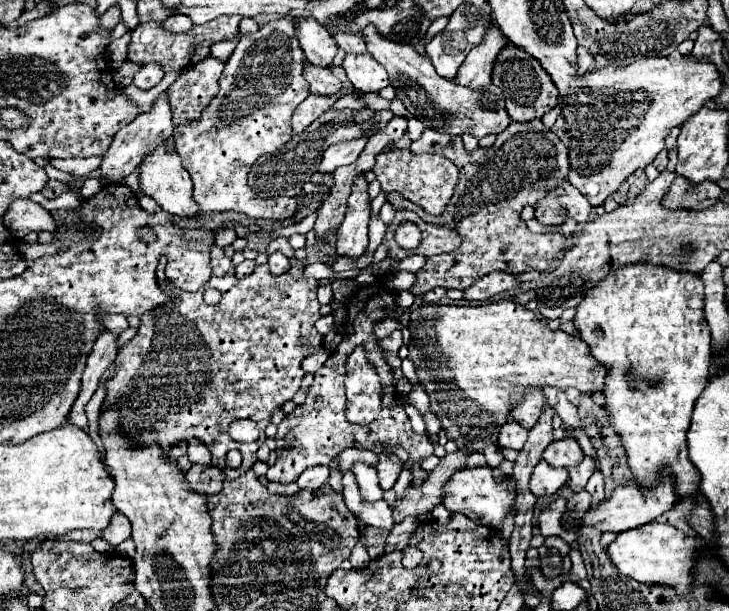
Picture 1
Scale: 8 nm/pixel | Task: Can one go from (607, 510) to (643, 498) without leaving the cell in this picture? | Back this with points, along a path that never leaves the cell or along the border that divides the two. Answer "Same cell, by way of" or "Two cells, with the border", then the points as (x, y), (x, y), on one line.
Same cell, by way of (627, 510)

